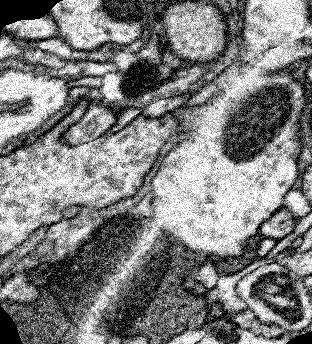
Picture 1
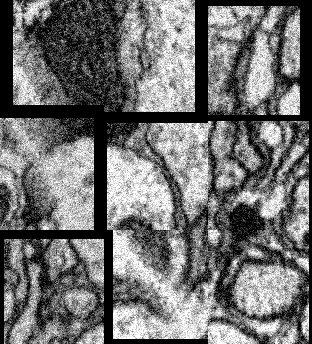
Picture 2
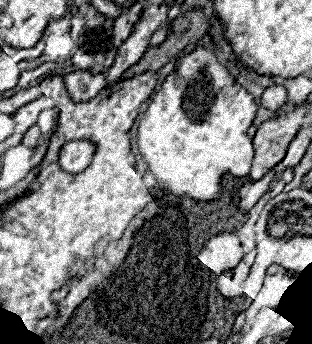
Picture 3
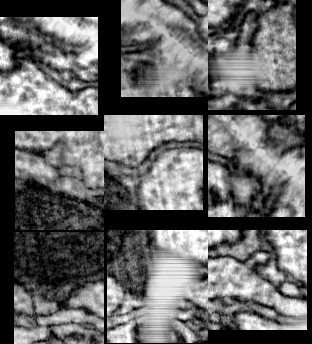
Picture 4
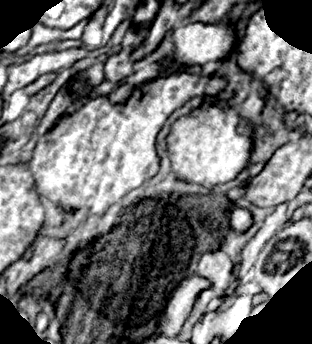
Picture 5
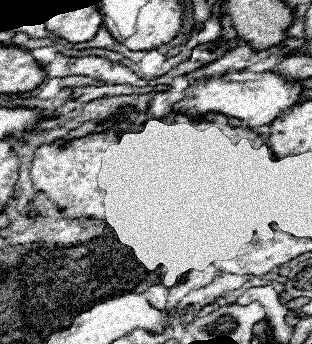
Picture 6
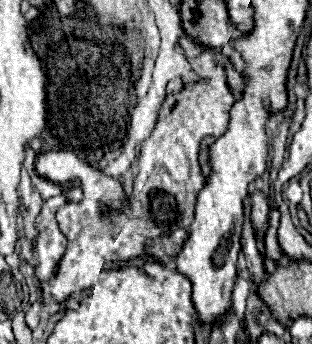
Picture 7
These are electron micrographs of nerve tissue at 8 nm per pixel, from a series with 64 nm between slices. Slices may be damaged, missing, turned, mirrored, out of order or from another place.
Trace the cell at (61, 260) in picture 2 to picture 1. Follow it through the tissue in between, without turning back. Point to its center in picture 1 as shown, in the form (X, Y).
(283, 222)

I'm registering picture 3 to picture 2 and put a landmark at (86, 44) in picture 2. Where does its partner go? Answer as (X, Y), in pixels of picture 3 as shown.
(167, 299)

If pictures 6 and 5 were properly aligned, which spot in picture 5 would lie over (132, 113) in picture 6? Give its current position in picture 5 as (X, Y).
(100, 83)

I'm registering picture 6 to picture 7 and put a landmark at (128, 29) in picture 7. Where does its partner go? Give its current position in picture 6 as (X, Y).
(10, 262)

